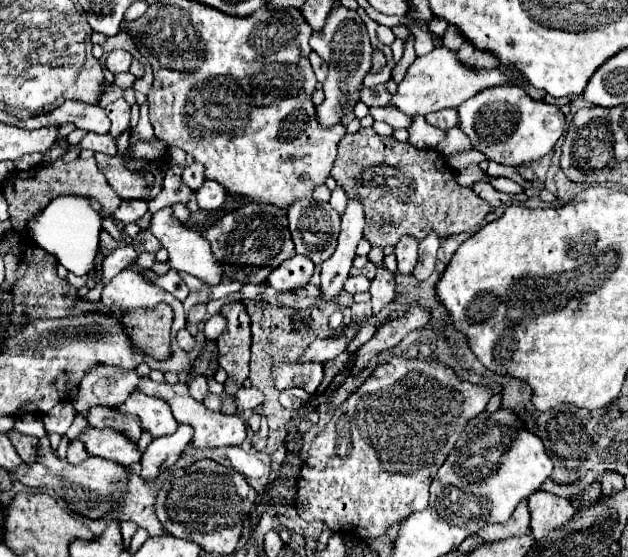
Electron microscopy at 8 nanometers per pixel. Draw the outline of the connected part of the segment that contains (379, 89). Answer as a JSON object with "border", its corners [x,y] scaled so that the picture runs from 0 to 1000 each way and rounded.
{"border":[[[618,144],[611,151],[602,151],[599,158],[580,158],[576,162],[576,183],[583,190],[615,190],[618,187],[618,176],[631,165],[631,147],[627,144]]]}

